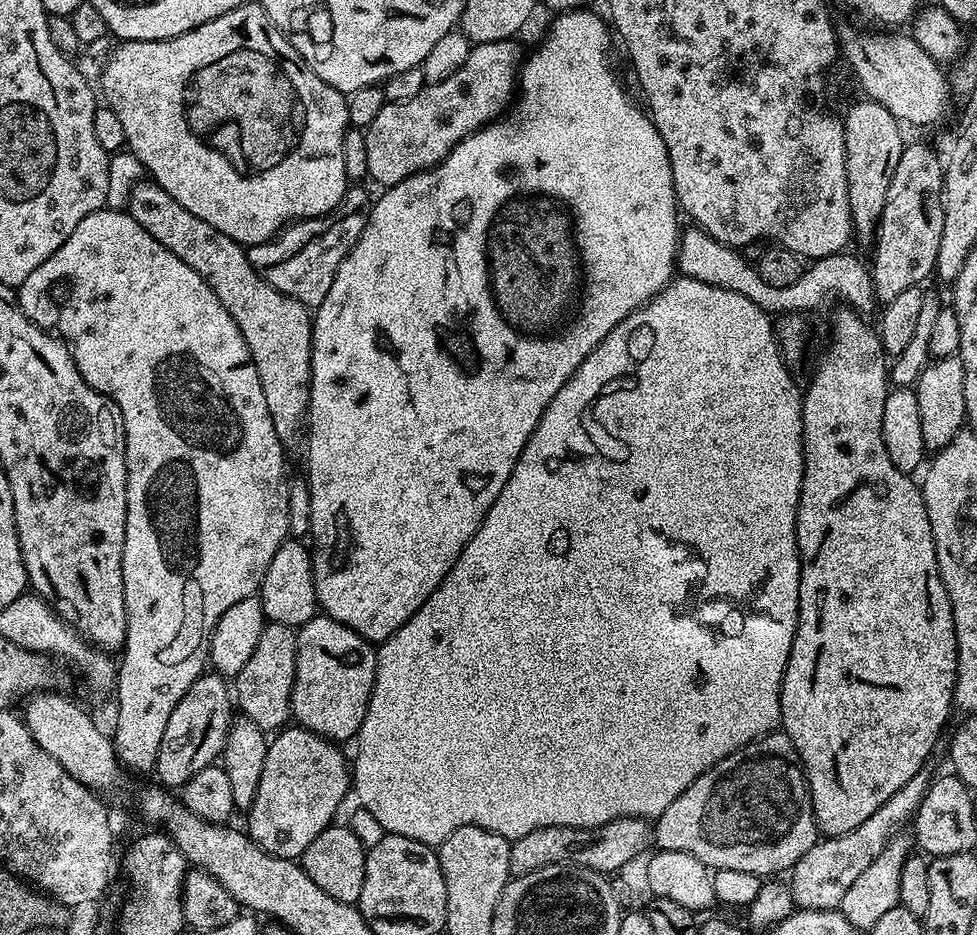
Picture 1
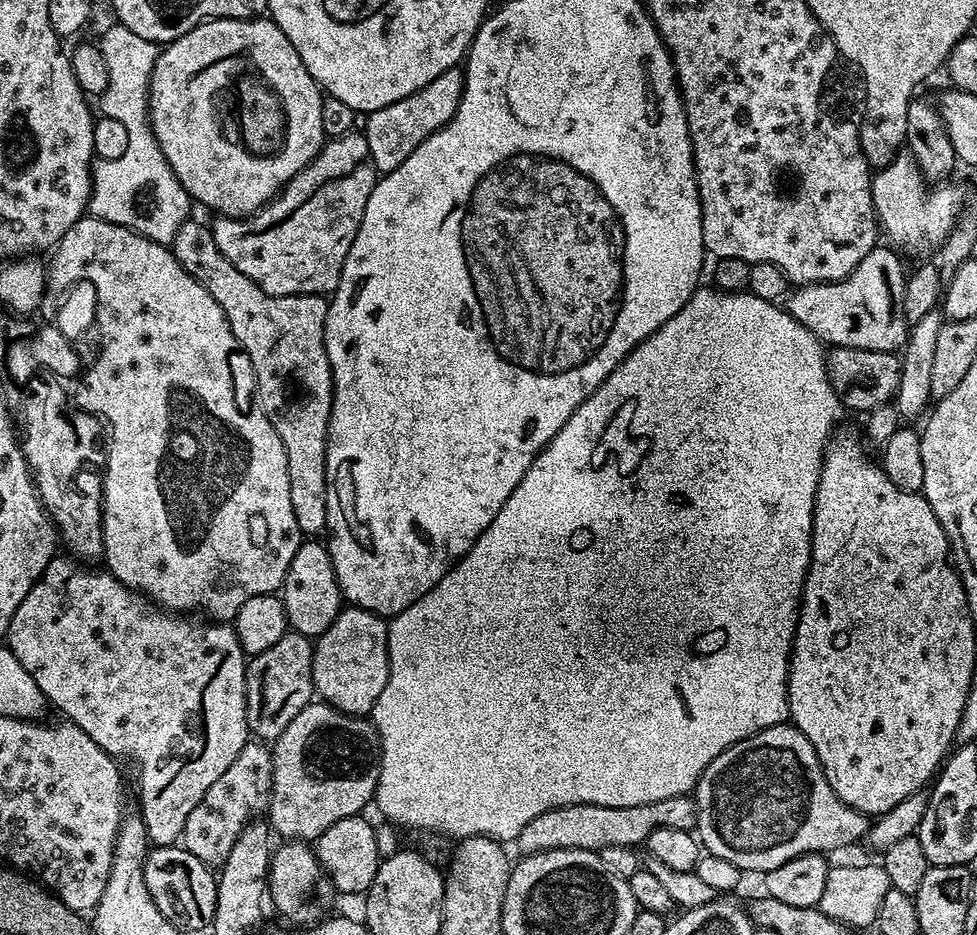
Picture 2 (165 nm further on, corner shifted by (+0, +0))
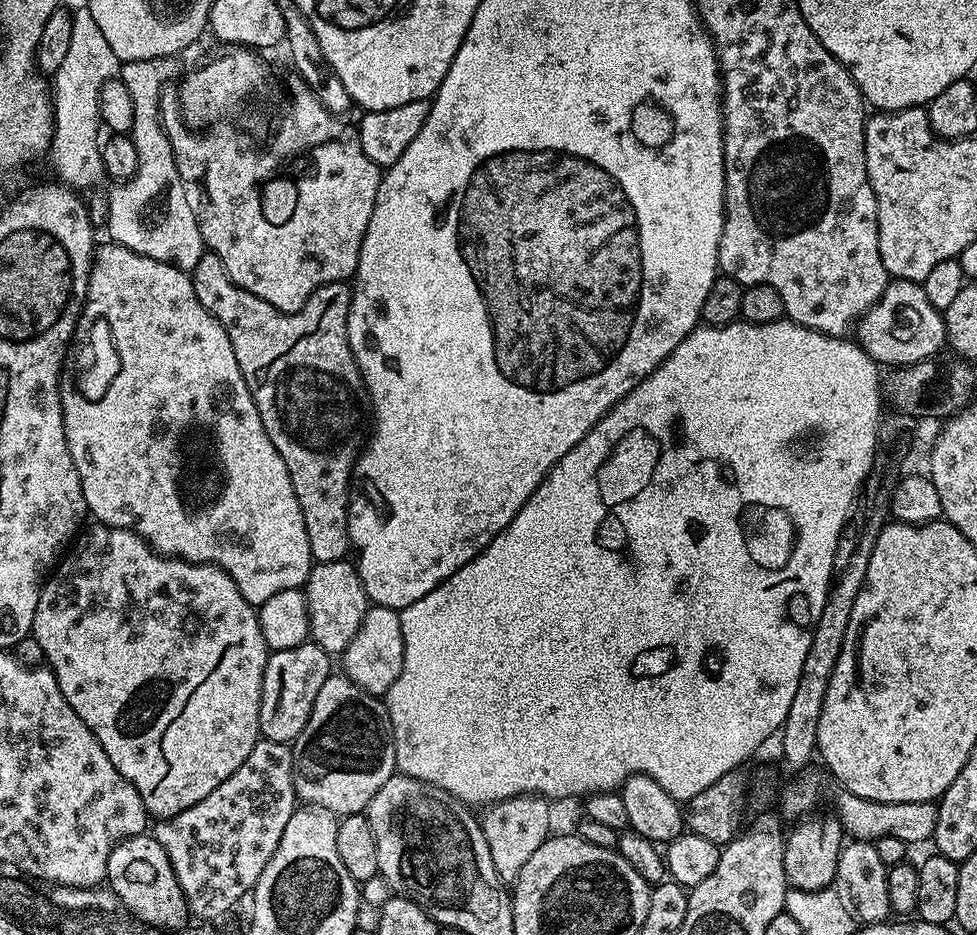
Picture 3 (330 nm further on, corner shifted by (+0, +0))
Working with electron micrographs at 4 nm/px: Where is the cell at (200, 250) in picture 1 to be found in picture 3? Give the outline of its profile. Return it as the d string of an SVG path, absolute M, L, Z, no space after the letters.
M205 250L202 256L198 258L198 264L196 268L192 269L190 275L194 294L198 294L198 302L202 302L204 309L220 323L222 330L226 330L226 338L230 338L230 346L234 346L234 358L238 358L238 366L242 370L244 379L247 380L250 394L258 406L262 426L266 426L266 434L270 438L270 442L274 442L274 450L278 450L278 454L282 454L282 462L286 462L286 470L290 474L290 482L294 486L298 506L302 510L302 522L306 522L306 538L310 538L310 554L313 561L321 564L322 562L345 559L350 552L348 543L348 489L352 487L352 467L355 466L358 455L356 443L360 439L361 443L366 436L365 429L363 432L360 427L364 424L364 412L366 416L366 409L370 404L364 379L358 370L358 362L350 350L350 342L348 341L348 315L352 301L351 287L343 280L323 284L321 288L314 290L314 294L310 294L308 301L298 311L279 312L274 306L270 306L270 302L262 302L262 298L250 294L250 290L242 290L236 285L226 274L222 262L213 252Z

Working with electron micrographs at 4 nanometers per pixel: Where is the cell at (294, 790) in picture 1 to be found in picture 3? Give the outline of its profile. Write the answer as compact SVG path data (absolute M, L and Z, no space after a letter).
M333 674L322 682L322 690L318 690L318 698L314 698L314 710L310 710L310 722L306 722L306 730L298 734L290 747L297 801L314 808L324 808L337 818L363 813L370 798L374 798L374 794L378 794L378 790L382 790L397 771L396 747L387 703L381 697L371 696L343 674Z

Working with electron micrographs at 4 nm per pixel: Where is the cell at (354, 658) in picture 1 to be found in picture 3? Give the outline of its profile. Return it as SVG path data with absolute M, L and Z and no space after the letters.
M369 607L366 618L354 634L350 646L342 653L344 660L343 675L348 677L362 690L371 696L383 697L394 686L394 678L402 674L402 658L404 657L404 643L402 642L402 622L400 614L394 608Z

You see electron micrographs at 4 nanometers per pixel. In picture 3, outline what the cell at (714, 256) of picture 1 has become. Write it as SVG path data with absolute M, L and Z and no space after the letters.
M892 280L885 286L880 301L860 317L854 329L854 340L881 366L917 364L932 359L945 347L944 318L937 308L930 306L923 283Z

